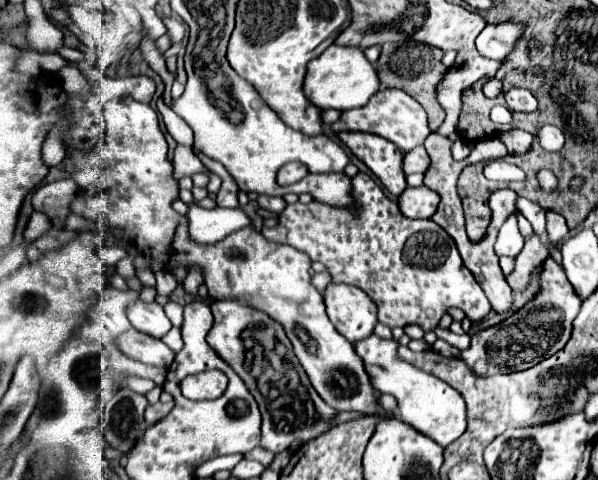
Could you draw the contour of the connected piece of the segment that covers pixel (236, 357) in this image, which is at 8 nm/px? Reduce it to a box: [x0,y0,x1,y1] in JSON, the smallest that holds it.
[207,301,335,449]

